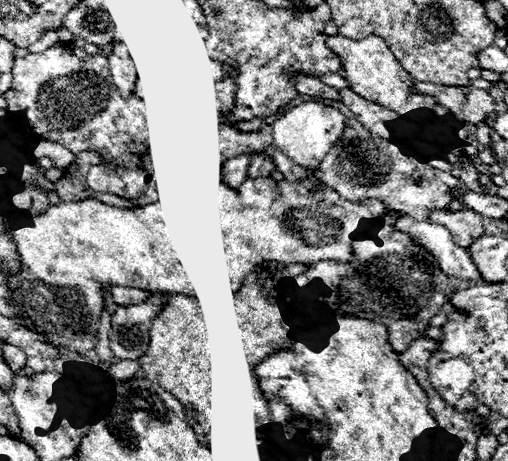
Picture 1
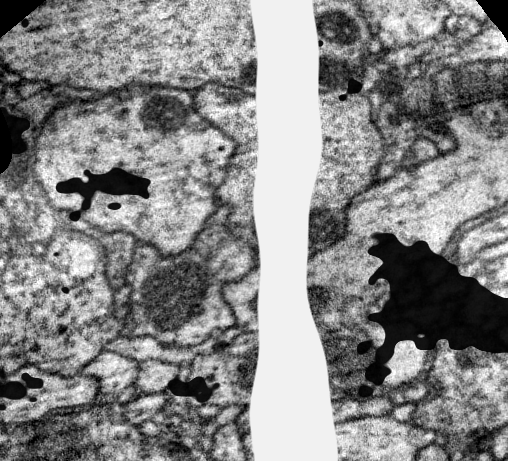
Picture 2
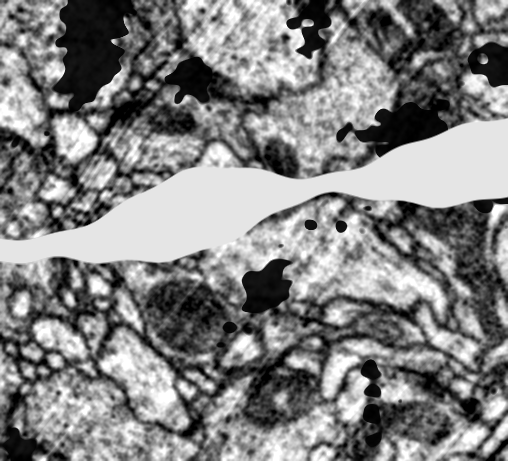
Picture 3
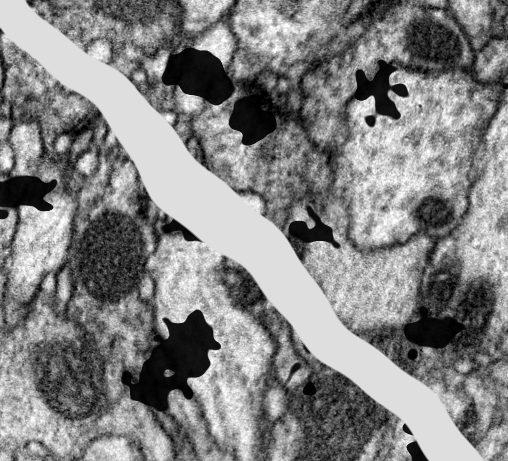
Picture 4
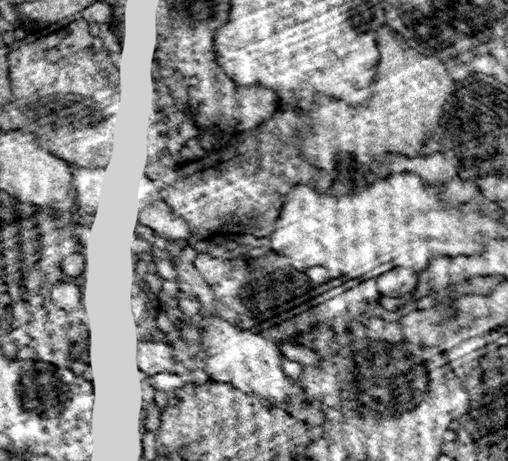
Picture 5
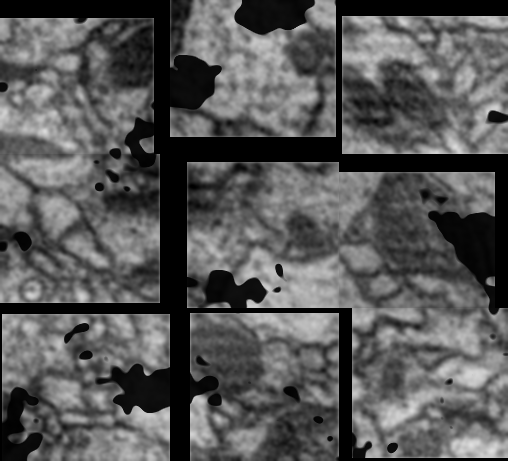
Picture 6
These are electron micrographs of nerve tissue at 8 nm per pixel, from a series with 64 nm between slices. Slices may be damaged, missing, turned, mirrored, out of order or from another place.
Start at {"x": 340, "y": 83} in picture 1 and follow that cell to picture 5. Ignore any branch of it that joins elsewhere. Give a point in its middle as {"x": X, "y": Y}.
{"x": 293, "y": 369}

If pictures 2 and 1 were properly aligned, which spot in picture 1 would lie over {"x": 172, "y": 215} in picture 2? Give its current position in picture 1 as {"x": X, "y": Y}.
{"x": 351, "y": 353}

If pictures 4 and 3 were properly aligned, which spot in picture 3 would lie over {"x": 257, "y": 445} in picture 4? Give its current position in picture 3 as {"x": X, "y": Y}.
{"x": 424, "y": 277}

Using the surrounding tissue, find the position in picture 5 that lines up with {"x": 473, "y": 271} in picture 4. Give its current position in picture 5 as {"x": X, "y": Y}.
{"x": 425, "y": 0}

